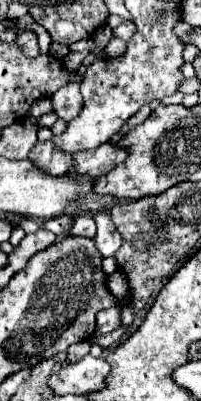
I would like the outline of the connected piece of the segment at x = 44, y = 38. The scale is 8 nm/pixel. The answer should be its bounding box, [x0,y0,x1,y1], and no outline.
[26,24,52,54]

